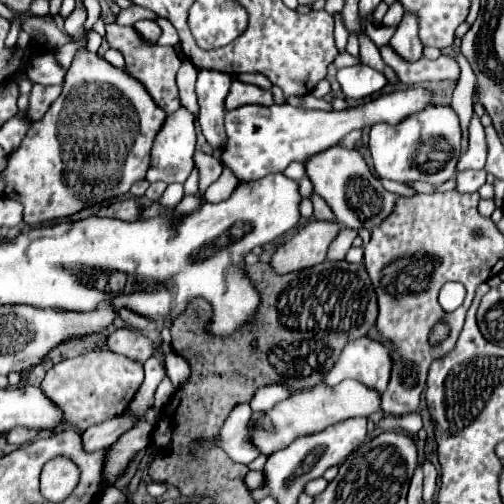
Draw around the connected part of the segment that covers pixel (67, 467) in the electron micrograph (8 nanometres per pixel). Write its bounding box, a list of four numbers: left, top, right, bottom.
[41,456,79,500]

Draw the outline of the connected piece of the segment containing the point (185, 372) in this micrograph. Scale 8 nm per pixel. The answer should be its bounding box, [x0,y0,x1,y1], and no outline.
[165,352,191,388]

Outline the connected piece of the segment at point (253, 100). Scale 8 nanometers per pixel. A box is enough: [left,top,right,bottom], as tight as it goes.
[225,82,273,110]

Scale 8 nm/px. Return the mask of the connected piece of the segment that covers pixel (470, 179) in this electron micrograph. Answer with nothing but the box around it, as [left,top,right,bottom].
[455,170,485,194]

